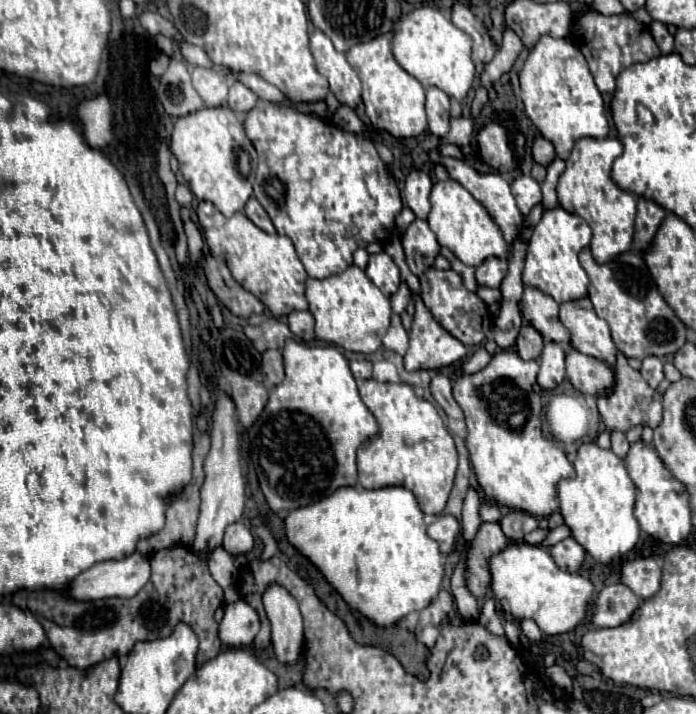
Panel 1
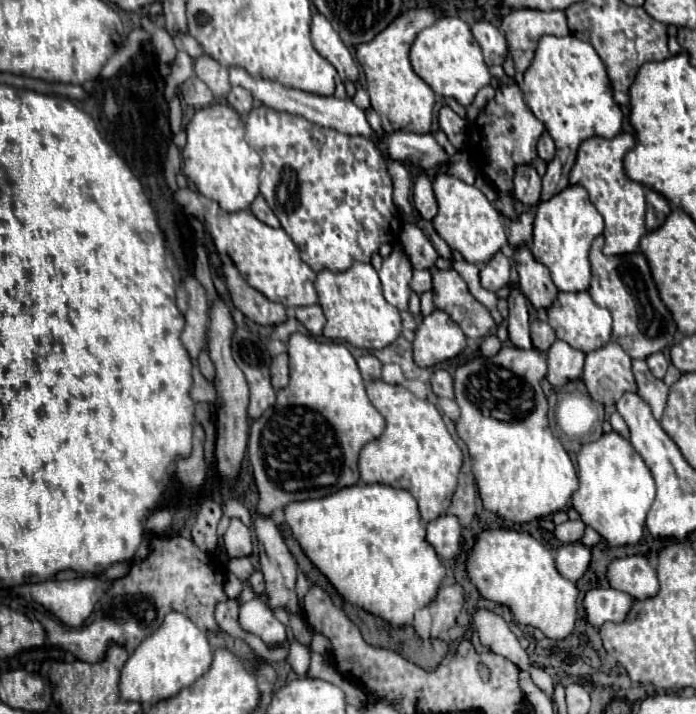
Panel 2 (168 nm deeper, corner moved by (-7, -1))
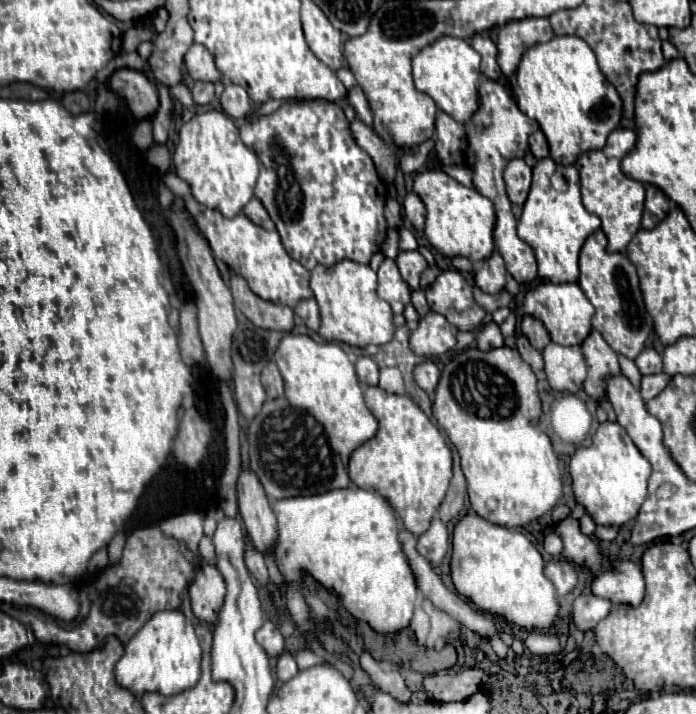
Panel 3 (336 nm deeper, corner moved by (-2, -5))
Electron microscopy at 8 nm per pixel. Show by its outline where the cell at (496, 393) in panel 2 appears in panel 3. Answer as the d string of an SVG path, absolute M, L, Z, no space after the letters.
M506 345L490 351L470 347L458 353L442 369L432 413L460 453L460 465L468 483L470 505L478 515L496 525L514 529L526 527L530 521L540 519L544 513L558 505L558 499L562 497L562 469L558 465L556 453L552 451L548 435L538 427L542 409L536 389L536 375L516 349Z

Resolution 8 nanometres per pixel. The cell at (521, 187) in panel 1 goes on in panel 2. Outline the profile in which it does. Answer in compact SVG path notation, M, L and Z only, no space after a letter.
M533 165L517 167L513 181L515 181L515 187L513 187L515 199L519 199L525 207L533 207L533 205L539 203L541 177L537 175L537 171L535 171Z

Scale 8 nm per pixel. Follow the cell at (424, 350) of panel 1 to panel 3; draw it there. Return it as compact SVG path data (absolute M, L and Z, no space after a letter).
M428 313L410 335L410 347L422 357L438 357L456 345L454 327L440 313Z

